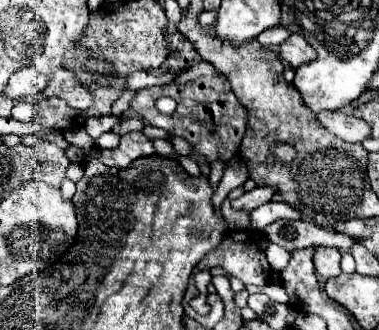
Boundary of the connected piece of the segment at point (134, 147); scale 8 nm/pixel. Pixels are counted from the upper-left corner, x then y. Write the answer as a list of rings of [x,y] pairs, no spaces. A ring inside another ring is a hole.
[[[142,132],[124,134],[116,148],[110,148],[110,150],[96,148],[98,160],[106,166],[116,166],[116,168],[126,168],[130,166],[132,160],[142,156],[152,156],[152,154],[154,154],[152,142]]]

